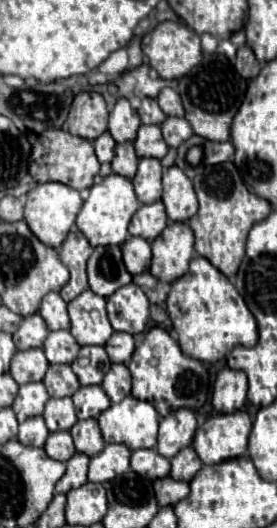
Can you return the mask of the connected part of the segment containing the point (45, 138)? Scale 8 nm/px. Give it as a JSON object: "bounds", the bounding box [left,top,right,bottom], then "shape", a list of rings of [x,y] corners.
{"bounds":[28,129,100,191],"shape":[[[48,129],[36,137],[32,145],[32,153],[28,157],[28,173],[36,183],[58,181],[76,191],[90,189],[94,183],[94,175],[100,171],[100,161],[94,155],[94,147],[88,139],[76,137],[64,129]]]}

